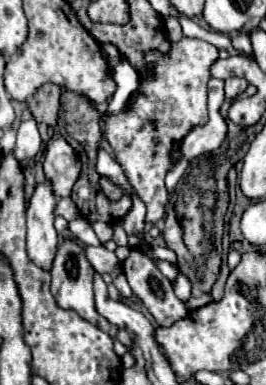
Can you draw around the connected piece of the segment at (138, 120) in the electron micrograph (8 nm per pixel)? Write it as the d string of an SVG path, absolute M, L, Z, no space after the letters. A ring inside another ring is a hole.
M187 36L171 42L167 54L147 52L145 68L139 72L139 88L131 94L129 108L105 124L105 140L113 148L115 162L147 206L147 222L157 222L165 214L169 194L163 180L165 172L175 164L173 154L193 128L207 124L209 68L217 58L219 50L213 44Z

